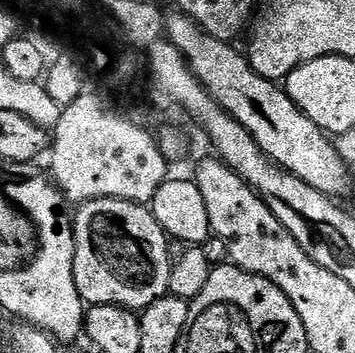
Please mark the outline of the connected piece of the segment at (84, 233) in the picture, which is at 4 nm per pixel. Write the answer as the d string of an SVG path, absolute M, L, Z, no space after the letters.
M91 199L88 203L79 204L77 211L80 212L75 212L72 228L76 242L74 285L78 285L78 293L84 298L85 304L94 307L118 305L140 313L168 294L168 282L174 262L173 256L168 256L170 240L145 204L131 203L125 199Z

